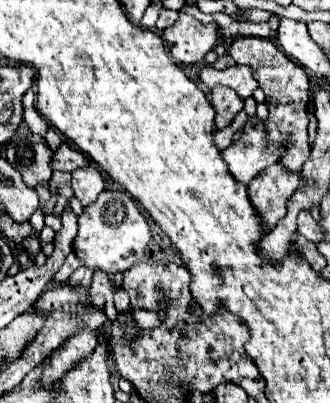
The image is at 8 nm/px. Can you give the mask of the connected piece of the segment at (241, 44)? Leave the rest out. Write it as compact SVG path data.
M235 38L231 42L231 56L237 64L249 64L255 72L259 86L265 92L265 104L269 108L269 118L265 122L269 140L283 142L287 140L287 152L279 158L281 166L287 170L301 170L303 162L309 158L309 142L307 142L307 124L309 124L309 98L311 98L311 84L305 70L291 62L285 52L279 50L275 42L269 38Z

